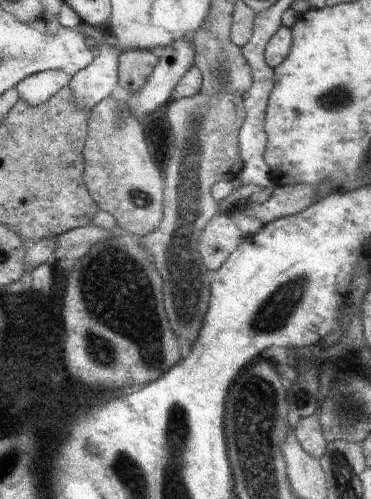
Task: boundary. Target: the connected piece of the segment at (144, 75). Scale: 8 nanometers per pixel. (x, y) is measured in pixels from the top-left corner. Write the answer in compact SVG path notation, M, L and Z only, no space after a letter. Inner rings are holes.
M146 49L122 50L119 56L119 85L131 92L138 92L151 77L159 58Z

